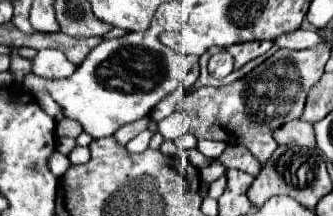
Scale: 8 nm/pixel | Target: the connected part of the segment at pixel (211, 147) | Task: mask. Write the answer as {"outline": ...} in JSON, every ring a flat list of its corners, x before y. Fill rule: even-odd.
{"outline":[[210,139,210,141,198,141,196,149,198,149,202,155,206,155,206,157,216,159,216,157,220,157,220,153,224,153,226,143,222,143,222,141,212,141,212,139]]}

